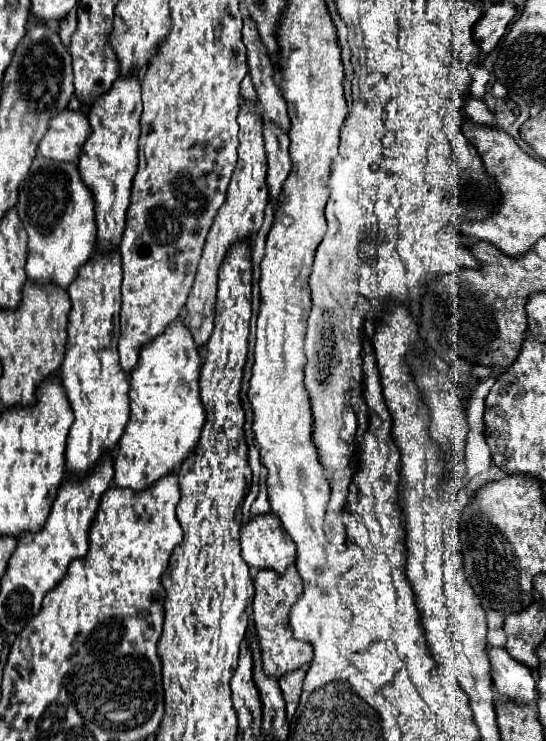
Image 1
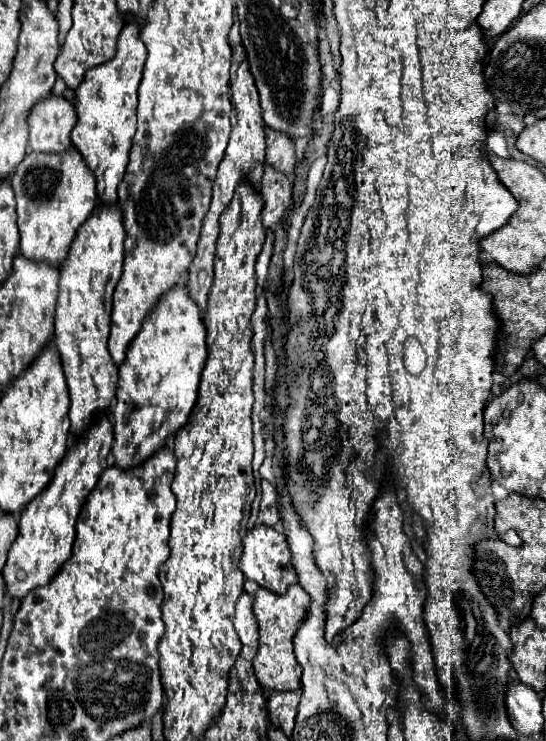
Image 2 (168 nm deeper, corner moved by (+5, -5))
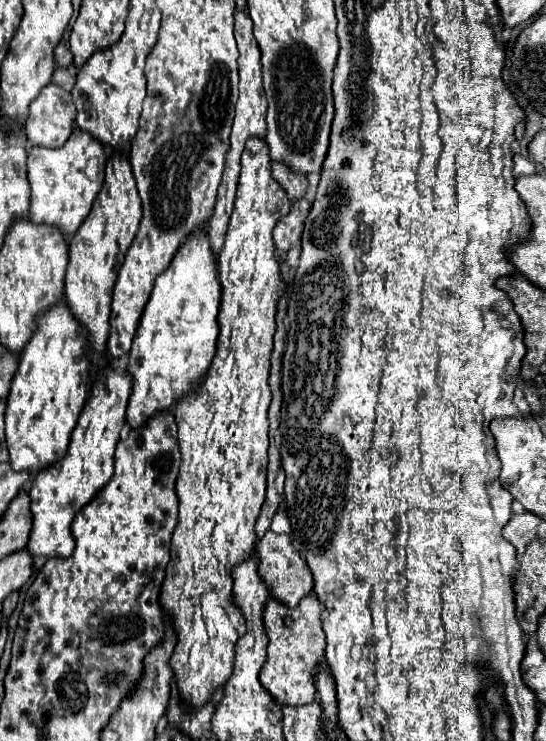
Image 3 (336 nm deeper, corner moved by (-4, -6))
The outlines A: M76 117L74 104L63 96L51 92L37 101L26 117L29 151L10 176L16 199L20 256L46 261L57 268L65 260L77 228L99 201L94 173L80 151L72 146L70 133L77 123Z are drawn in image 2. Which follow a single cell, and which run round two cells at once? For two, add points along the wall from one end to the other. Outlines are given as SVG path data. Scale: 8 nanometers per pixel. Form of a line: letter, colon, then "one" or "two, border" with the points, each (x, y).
A: two, border (71, 146), (68, 146), (61, 152), (29, 151)

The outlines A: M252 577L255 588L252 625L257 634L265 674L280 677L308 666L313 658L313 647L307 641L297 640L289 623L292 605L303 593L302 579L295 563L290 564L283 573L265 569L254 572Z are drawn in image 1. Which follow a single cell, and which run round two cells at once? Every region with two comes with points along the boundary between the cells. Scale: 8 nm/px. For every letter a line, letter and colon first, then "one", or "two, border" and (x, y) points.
A: one

